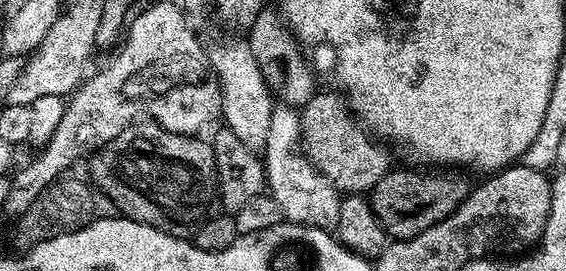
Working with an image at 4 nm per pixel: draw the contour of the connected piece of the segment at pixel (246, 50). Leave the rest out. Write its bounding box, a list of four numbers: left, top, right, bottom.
[206,38,276,152]

